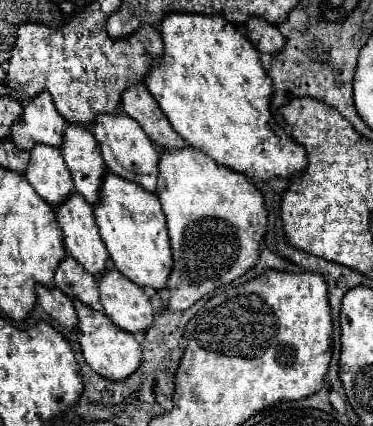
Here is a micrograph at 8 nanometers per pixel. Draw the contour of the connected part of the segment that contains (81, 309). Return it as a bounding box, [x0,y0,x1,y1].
[74,303,142,381]

